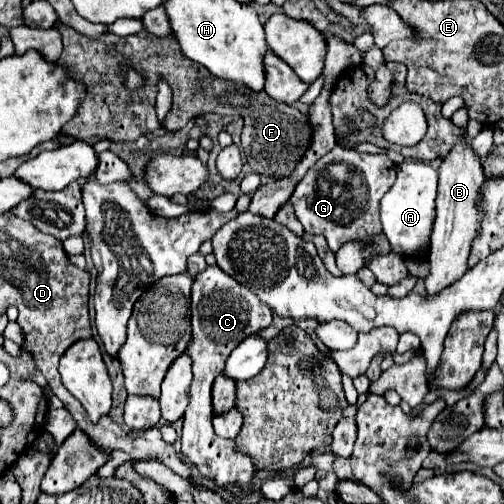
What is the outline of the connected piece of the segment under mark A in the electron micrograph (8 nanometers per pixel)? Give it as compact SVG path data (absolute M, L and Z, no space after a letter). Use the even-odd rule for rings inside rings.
M405 160L397 166L397 182L393 188L381 198L379 216L383 224L383 234L387 236L391 250L413 258L417 254L425 254L431 244L431 230L435 222L435 194L437 194L437 172L423 162Z

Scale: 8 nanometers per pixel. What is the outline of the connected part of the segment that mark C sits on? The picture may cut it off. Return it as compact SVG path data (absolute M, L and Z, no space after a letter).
M207 266L205 272L195 276L191 290L191 326L193 336L189 342L189 356L193 358L193 384L191 384L191 402L183 414L183 432L181 432L181 454L187 458L187 464L195 468L203 478L213 480L217 486L235 486L243 494L253 492L255 464L253 460L239 452L233 440L221 438L213 430L213 410L211 410L211 386L213 380L223 372L223 366L233 352L233 348L249 334L259 332L271 324L273 312L267 304L259 302L251 290L239 286L233 278L227 278L219 266Z

